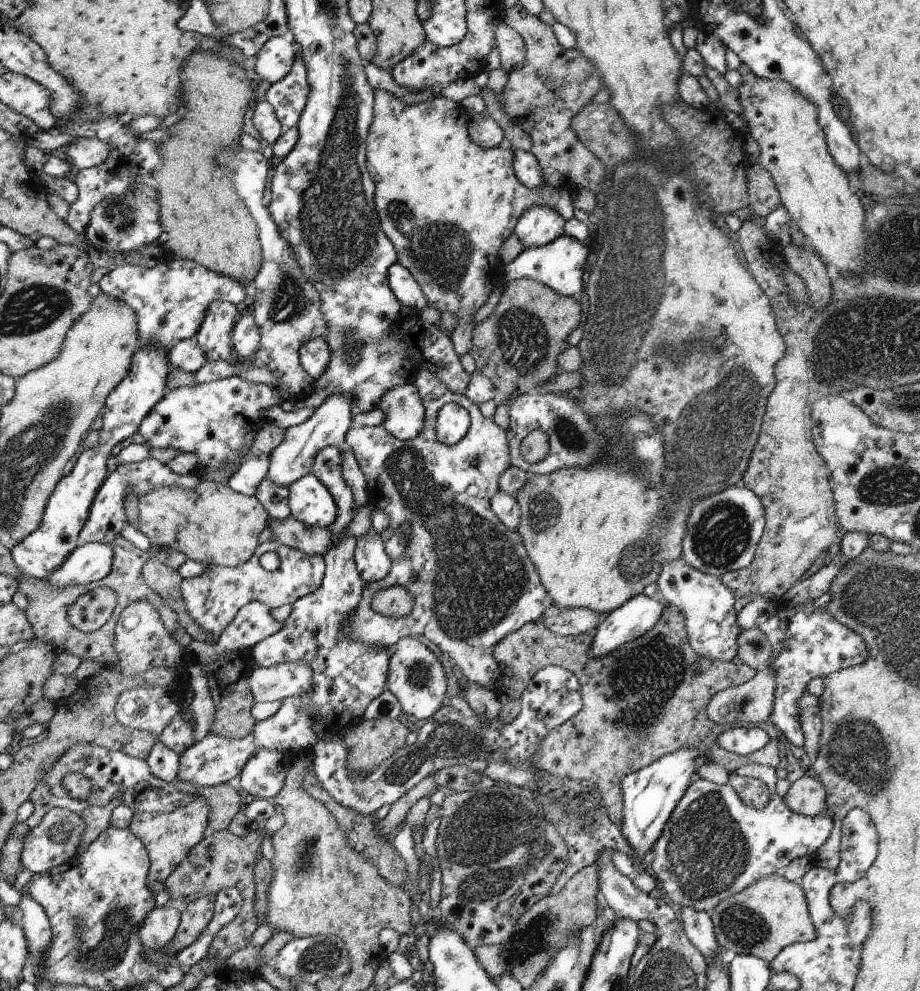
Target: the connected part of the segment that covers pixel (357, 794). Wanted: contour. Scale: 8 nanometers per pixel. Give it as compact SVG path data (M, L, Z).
M548 665L532 676L529 685L521 694L520 705L521 710L512 722L503 723L498 718L485 721L475 710L472 710L462 693L451 696L443 702L443 706L434 715L426 720L421 729L417 729L418 736L413 745L398 749L389 759L382 761L371 774L361 779L350 777L350 766L347 762L349 749L343 741L338 742L334 739L324 741L320 738L319 742L311 749L314 757L312 761L315 777L337 803L363 815L373 815L384 804L391 805L398 798L402 798L404 793L416 786L426 776L454 765L464 765L479 773L486 783L506 783L524 789L526 794L538 795L542 790L542 776L546 776L546 772L542 773L535 768L535 753L550 731L564 724L571 715L575 715L581 709L579 680L573 672L560 665Z

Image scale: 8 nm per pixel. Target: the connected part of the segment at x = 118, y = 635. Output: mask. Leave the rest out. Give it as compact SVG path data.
M138 600L120 613L115 626L114 645L117 654L114 671L123 675L138 675L154 667L166 667L174 671L185 652L185 648L173 639L159 612L148 600Z

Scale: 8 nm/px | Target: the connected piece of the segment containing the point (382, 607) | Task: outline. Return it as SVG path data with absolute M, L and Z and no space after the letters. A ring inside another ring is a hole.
M396 585L374 594L370 606L374 611L395 619L410 614L414 606L414 597L408 589Z

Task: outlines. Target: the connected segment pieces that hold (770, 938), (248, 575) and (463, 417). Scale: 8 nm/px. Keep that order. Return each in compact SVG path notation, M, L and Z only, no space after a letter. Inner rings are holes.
M781 872L760 877L733 897L721 900L710 913L714 934L722 950L732 950L737 955L754 955L770 962L786 945L805 943L817 937L811 921L807 897L797 881L789 881Z
M268 540L255 550L248 562L237 567L207 565L203 575L185 579L181 584L181 595L188 614L206 633L216 640L235 620L235 615L251 601L264 603L269 609L298 602L303 596L319 590L327 576L327 561L320 553L305 553L302 549L278 544ZM266 551L276 552L280 565L272 572L260 565L260 556Z
M446 402L436 416L436 439L453 445L464 438L471 425L469 412L456 402Z

